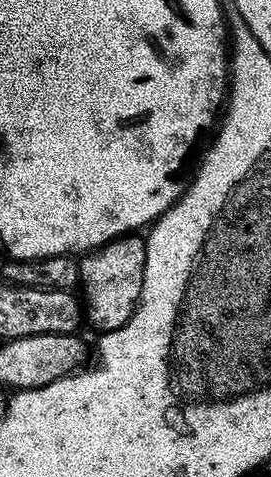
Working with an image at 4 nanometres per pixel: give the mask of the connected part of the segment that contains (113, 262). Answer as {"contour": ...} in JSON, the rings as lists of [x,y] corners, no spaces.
{"contour":[[[137,234],[125,235],[86,253],[78,261],[78,279],[85,292],[86,321],[100,333],[115,331],[126,325],[141,298],[143,272],[146,268],[146,246]]]}

